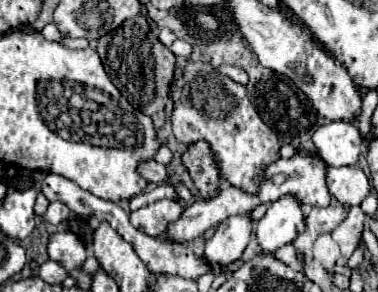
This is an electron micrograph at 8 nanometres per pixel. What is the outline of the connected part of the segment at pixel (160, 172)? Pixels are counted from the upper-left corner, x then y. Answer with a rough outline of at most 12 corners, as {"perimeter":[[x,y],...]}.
{"perimeter":[[154,160],[138,166],[148,182],[156,184],[172,182],[172,172],[168,166]]}

